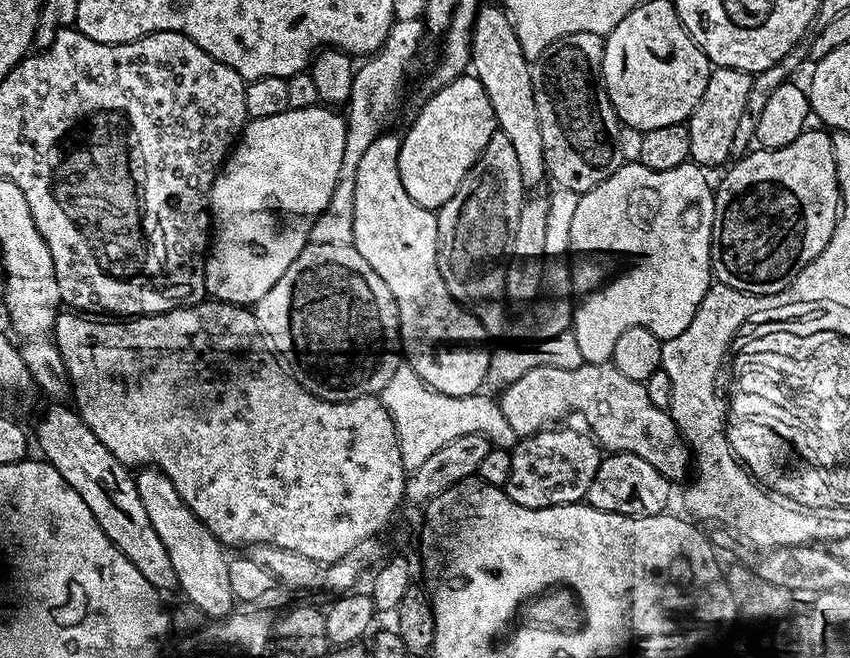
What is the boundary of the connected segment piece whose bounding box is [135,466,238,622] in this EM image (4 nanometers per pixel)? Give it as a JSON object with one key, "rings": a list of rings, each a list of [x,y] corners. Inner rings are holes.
{"rings":[[[141,467],[135,473],[135,477],[138,498],[142,498],[142,506],[150,517],[158,539],[165,544],[166,551],[170,554],[170,562],[178,573],[179,591],[183,599],[199,606],[209,621],[215,622],[223,616],[229,616],[238,602],[234,598],[234,569],[225,545],[221,544],[219,538],[197,518],[194,510],[186,506],[182,494],[178,494],[174,482],[166,478],[161,468]]]}

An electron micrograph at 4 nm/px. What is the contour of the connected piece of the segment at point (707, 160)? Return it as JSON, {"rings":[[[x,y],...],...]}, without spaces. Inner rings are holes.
{"rings":[[[713,67],[706,82],[706,90],[702,90],[698,106],[686,121],[690,134],[691,163],[698,164],[705,170],[713,170],[712,168],[718,167],[719,164],[729,163],[734,146],[734,130],[738,126],[738,118],[742,118],[742,109],[746,107],[752,78],[753,73],[737,68]]]}

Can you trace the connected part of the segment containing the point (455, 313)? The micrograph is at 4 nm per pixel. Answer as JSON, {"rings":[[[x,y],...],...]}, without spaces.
{"rings":[[[392,130],[385,131],[384,135],[374,138],[366,154],[362,154],[362,162],[358,162],[358,178],[354,186],[354,238],[351,245],[358,250],[358,254],[362,254],[362,258],[366,258],[366,262],[370,262],[370,270],[374,270],[374,274],[378,274],[378,278],[390,286],[390,294],[394,294],[394,302],[398,306],[402,352],[418,378],[442,394],[474,396],[485,387],[488,379],[490,352],[484,349],[486,333],[480,320],[461,301],[455,300],[446,290],[446,282],[442,282],[436,257],[436,212],[418,206],[418,202],[406,194],[406,186],[402,186],[398,170],[400,142],[399,135],[395,136]]]}

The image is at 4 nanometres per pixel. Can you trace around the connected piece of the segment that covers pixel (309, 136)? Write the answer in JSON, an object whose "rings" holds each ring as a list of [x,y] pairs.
{"rings":[[[317,106],[306,110],[294,110],[289,108],[282,114],[274,114],[274,118],[258,118],[249,120],[244,125],[244,131],[235,141],[234,147],[229,151],[225,161],[220,165],[220,172],[214,178],[212,193],[208,199],[210,209],[210,247],[204,261],[204,290],[213,300],[221,300],[227,304],[239,304],[241,306],[254,306],[262,298],[262,294],[270,291],[270,286],[286,274],[290,262],[298,258],[298,254],[309,243],[308,235],[310,226],[316,221],[316,215],[330,202],[330,194],[334,194],[334,186],[338,182],[338,170],[342,170],[342,153],[346,151],[346,128],[347,119],[340,116],[335,107]]]}

